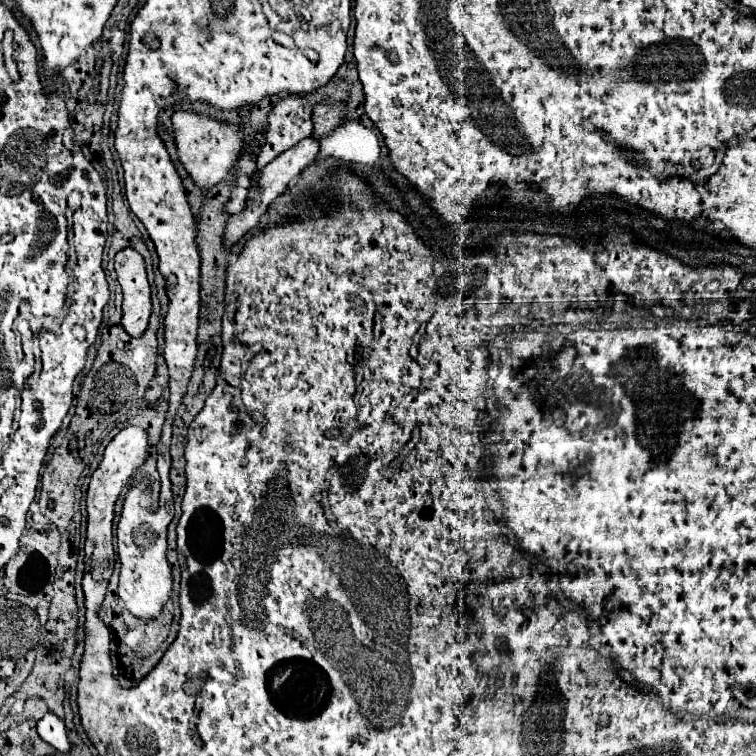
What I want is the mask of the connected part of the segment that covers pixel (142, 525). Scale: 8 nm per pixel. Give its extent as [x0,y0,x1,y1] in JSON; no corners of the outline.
[116,422,174,620]

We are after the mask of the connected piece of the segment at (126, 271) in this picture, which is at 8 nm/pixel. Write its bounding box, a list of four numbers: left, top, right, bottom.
[114,250,150,338]

